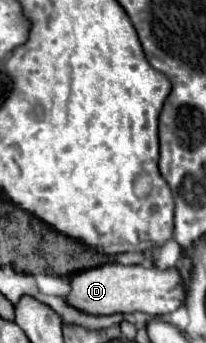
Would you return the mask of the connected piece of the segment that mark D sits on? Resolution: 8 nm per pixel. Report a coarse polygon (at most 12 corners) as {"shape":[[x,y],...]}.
{"shape":[[102,264],[70,278],[84,314],[174,312],[176,268]]}

